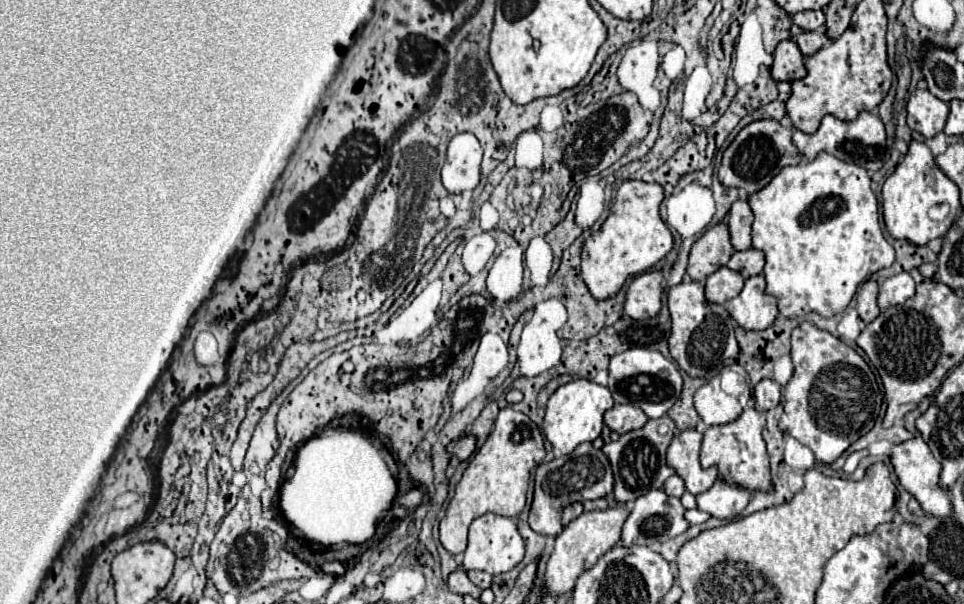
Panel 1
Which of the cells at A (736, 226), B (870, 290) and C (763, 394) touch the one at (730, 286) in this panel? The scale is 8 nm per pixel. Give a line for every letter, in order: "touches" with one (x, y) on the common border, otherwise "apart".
A: apart
B: apart
C: apart

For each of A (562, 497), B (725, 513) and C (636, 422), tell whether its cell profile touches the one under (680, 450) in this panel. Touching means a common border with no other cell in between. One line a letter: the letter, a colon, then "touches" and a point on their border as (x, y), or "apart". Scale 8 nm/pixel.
A: apart
B: touches (708, 488)
C: apart

